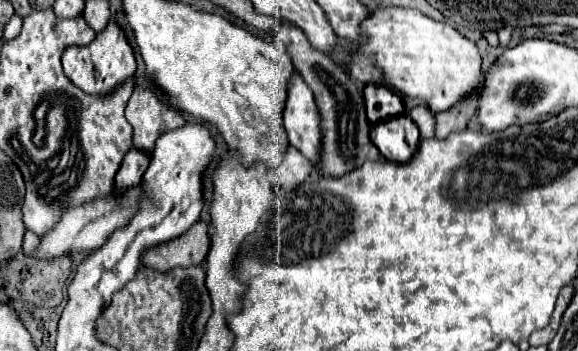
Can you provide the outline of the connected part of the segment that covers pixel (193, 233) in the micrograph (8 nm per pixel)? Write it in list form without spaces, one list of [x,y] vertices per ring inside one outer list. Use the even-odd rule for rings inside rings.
[[[196,222],[180,238],[160,244],[156,248],[150,248],[144,254],[142,262],[148,268],[154,268],[158,272],[168,272],[176,266],[182,266],[182,268],[198,266],[206,260],[208,248],[210,248],[208,226],[206,226],[206,222]]]

